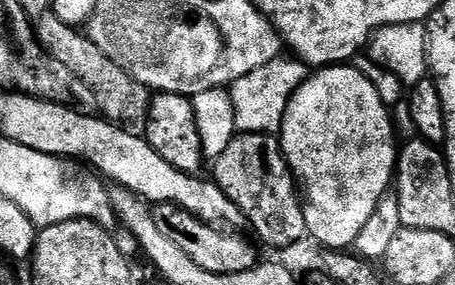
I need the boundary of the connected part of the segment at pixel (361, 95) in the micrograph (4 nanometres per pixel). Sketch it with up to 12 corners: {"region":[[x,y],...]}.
{"region":[[354,64],[290,97],[280,149],[307,235],[345,251],[396,174],[388,104]]}

